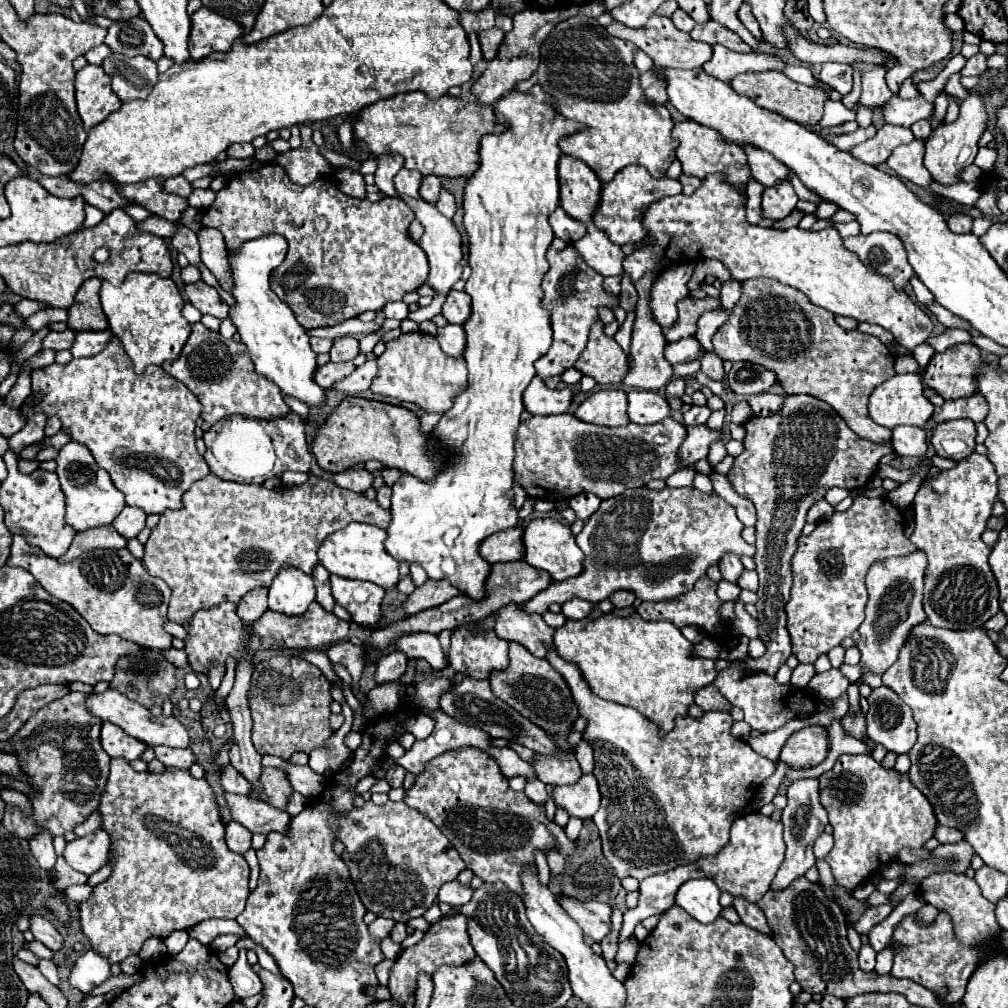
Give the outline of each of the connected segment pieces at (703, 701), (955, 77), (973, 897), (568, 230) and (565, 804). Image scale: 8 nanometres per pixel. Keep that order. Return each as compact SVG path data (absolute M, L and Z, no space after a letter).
M706 685L698 693L694 693L694 703L704 711L730 711L730 703L722 693L718 693L716 685Z
M956 73L950 76L945 85L946 93L956 96L960 101L964 101L968 97L969 92L967 92L960 83L960 73Z
M936 873L932 877L926 877L920 883L920 895L932 903L938 909L944 909L950 913L954 923L954 933L964 945L976 945L976 943L990 943L998 935L998 923L994 917L994 903L982 897L978 885L974 879L966 875L956 873Z
M556 207L556 211L550 215L550 225L554 229L554 235L566 243L578 241L586 233L586 225L572 219L568 213L564 213L562 207Z
M592 773L582 775L574 785L562 785L552 791L554 805L562 807L570 817L590 819L600 807L600 791Z

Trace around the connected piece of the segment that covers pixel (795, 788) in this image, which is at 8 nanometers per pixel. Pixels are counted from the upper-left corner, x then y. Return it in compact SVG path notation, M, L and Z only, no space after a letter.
M798 779L788 787L788 805L782 811L782 823L784 823L784 843L786 843L786 857L784 863L780 865L772 889L786 889L794 879L802 877L810 867L814 867L814 853L812 853L812 843L818 835L824 833L824 827L828 825L828 815L826 809L820 805L818 799L818 779Z

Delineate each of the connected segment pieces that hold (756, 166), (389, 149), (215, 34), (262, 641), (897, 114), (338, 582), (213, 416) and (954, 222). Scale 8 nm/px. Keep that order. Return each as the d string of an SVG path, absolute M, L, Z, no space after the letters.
M746 145L744 151L748 155L752 177L760 181L764 187L774 187L778 185L778 181L790 181L790 171L786 169L786 165L782 165L776 157L770 157L770 153L754 149L750 145Z
M422 91L398 93L390 99L382 99L360 113L360 119L354 125L354 137L366 145L370 155L390 155L398 153L406 159L406 169L416 169L422 175L438 175L438 177L470 177L478 169L478 147L480 137L492 133L496 129L504 129L504 125L494 119L494 105L476 107L476 103L468 103L460 97L442 95L440 99L428 99Z
M200 7L192 15L192 31L190 31L190 57L200 61L208 57L212 51L230 51L232 43L242 37L242 27L226 19L206 7Z
M316 601L310 605L310 609L304 615L298 615L298 617L288 617L276 611L266 611L254 623L254 637L248 643L248 651L258 653L258 651L268 651L268 649L320 649L340 639L346 639L348 627L350 627L348 621L338 619L332 611L322 609Z
M894 95L882 109L886 123L900 127L910 127L920 119L934 117L934 103L928 103L922 95L916 99L900 99L898 95Z
M332 575L330 581L336 603L350 613L352 623L366 629L366 627L374 627L382 619L380 607L386 593L382 587L368 581L342 579L338 575Z
M192 323L192 333L180 357L176 361L166 361L162 369L184 383L200 399L200 417L210 425L230 415L272 419L282 417L290 411L280 395L280 389L272 381L266 381L266 377L260 373L254 373L254 365L246 353L246 347L234 339L224 339L220 333L206 329L202 323Z
M962 213L950 215L946 221L948 221L948 227L950 227L954 233L970 233L970 229L972 229L972 217L962 215Z

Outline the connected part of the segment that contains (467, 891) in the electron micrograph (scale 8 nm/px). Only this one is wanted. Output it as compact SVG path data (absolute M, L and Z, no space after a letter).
M458 879L452 881L452 883L446 883L442 889L440 889L440 895L438 895L438 901L442 903L448 903L452 907L460 907L460 905L466 905L472 897L472 889L468 885L462 885Z

